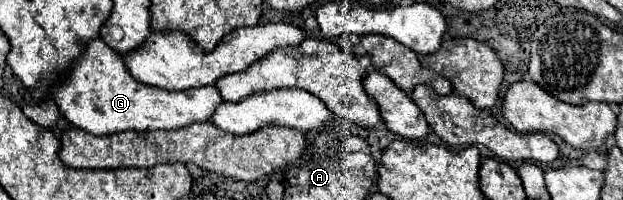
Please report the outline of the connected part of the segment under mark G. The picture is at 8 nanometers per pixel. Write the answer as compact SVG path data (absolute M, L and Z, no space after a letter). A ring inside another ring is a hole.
M99 37L87 43L85 51L77 63L73 63L71 71L63 73L63 77L59 77L59 83L51 87L49 97L75 127L93 135L111 135L129 129L181 129L191 123L209 121L217 105L223 103L213 85L185 91L165 91L161 87L151 87L135 81L125 69L121 55Z

